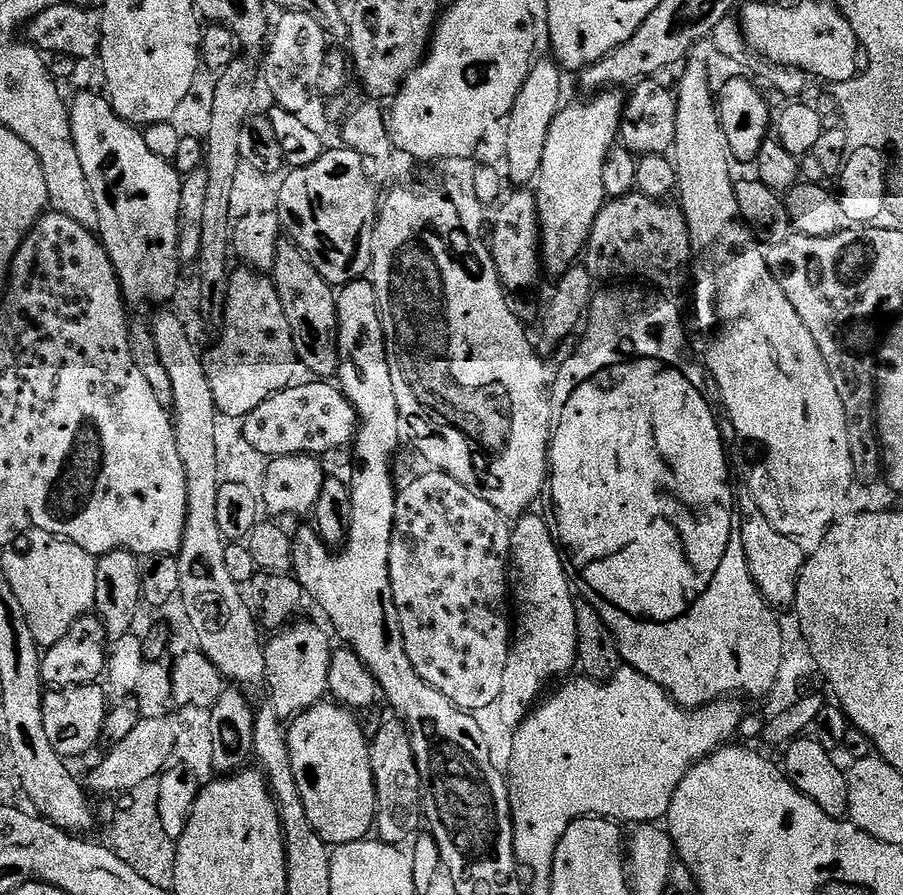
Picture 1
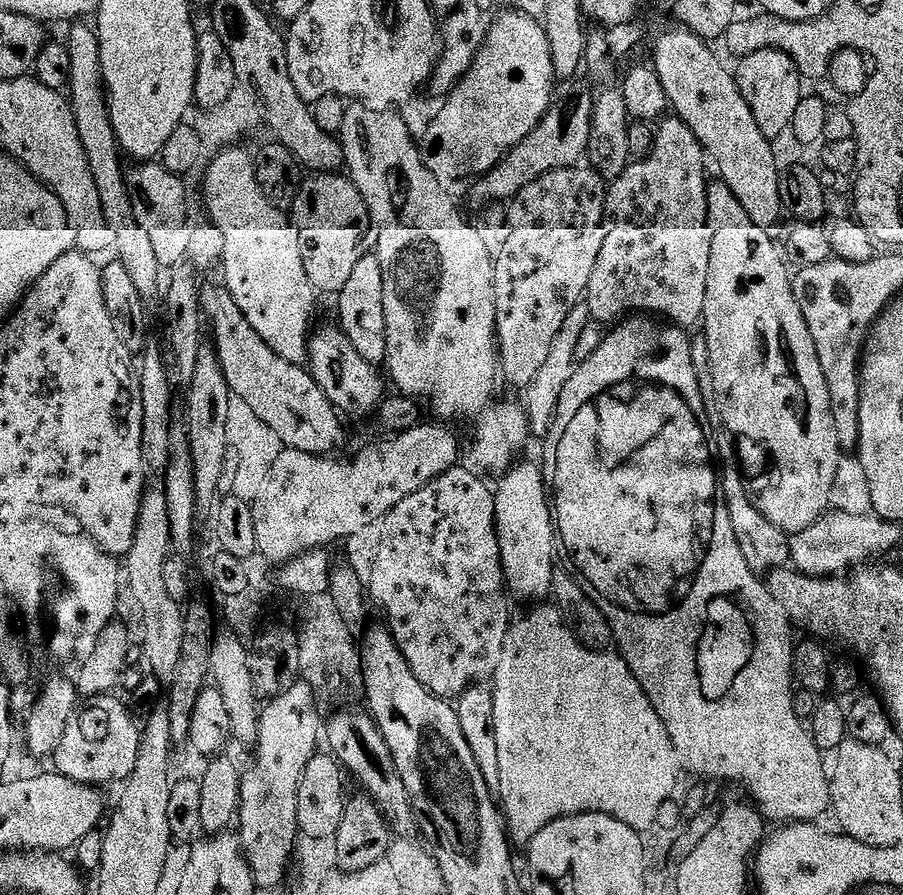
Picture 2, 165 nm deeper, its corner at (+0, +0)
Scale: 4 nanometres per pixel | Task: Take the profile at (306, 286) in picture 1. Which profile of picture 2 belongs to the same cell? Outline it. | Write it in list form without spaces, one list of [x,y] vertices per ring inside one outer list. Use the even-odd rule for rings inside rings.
[[[339,327],[318,328],[311,333],[306,364],[313,378],[318,382],[318,386],[326,394],[326,398],[330,398],[337,412],[345,417],[368,416],[375,408],[377,411],[386,399],[385,377],[381,369],[377,365],[366,362],[366,358],[362,358],[362,354],[354,350],[350,338],[345,332],[340,331]]]

